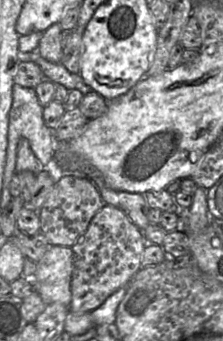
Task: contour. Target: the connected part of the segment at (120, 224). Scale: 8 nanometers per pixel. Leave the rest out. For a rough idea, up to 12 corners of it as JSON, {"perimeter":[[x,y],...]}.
{"perimeter":[[105,204],[71,247],[68,311],[91,312],[141,268],[143,232]]}

